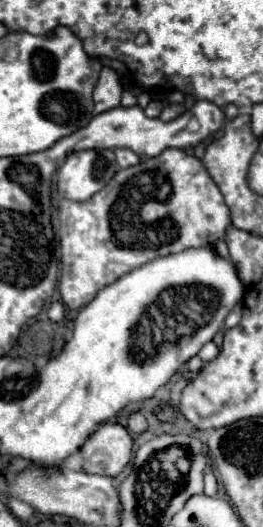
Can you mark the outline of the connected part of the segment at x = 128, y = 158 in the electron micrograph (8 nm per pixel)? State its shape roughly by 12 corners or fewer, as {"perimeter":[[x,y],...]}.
{"perimeter":[[115,149],[119,167],[137,165],[139,155],[131,149]]}

